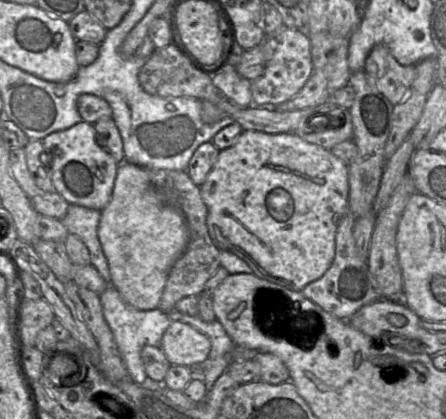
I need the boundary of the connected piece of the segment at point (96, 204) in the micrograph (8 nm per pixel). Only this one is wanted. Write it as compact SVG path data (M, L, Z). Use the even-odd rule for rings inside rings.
M81 121L41 141L46 153L51 155L51 158L47 155L47 159L55 191L69 204L102 211L111 198L119 164L97 144L93 124Z

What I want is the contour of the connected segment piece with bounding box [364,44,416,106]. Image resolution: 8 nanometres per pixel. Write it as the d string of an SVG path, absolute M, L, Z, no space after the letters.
M379 44L367 56L364 72L369 82L395 106L406 98L416 67L401 65L385 45Z

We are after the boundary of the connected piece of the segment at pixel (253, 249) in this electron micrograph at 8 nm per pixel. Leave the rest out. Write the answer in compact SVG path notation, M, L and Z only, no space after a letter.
M243 130L231 146L219 150L217 160L206 180L199 186L203 202L207 207L207 227L213 244L244 260L255 276L275 283L289 291L302 291L306 285L319 279L331 266L335 257L336 232L341 219L349 207L349 169L330 150L307 142L295 133L269 134L255 130Z

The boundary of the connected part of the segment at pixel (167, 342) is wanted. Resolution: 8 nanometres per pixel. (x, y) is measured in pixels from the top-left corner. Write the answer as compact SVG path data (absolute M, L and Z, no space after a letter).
M173 320L162 336L160 348L171 365L192 367L208 358L211 343L191 325Z

